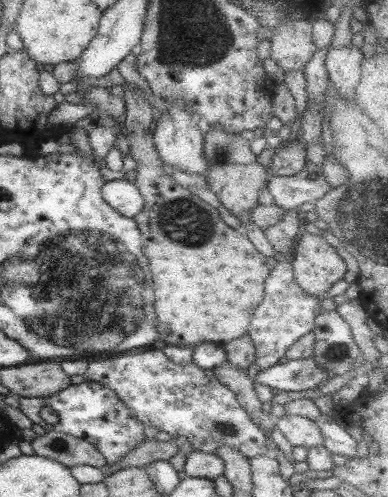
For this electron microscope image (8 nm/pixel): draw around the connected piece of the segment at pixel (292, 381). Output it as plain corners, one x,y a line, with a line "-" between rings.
310,357
290,359
286,363
260,370
253,381
272,389
297,392
313,389
318,383
324,383
328,379
328,374
329,371
319,367

